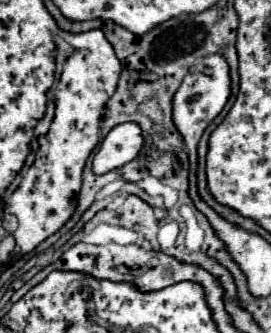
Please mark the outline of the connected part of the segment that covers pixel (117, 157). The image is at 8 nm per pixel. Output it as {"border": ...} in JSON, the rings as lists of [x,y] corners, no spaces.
{"border":[[[121,123],[113,127],[107,137],[103,139],[99,151],[93,157],[93,171],[97,175],[123,167],[125,163],[133,161],[143,147],[143,135],[139,125],[135,123]]]}

